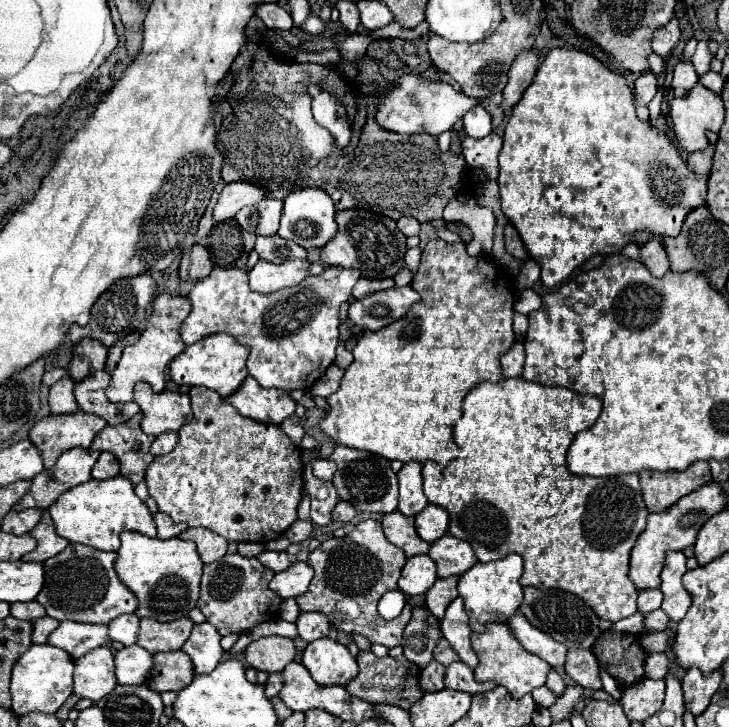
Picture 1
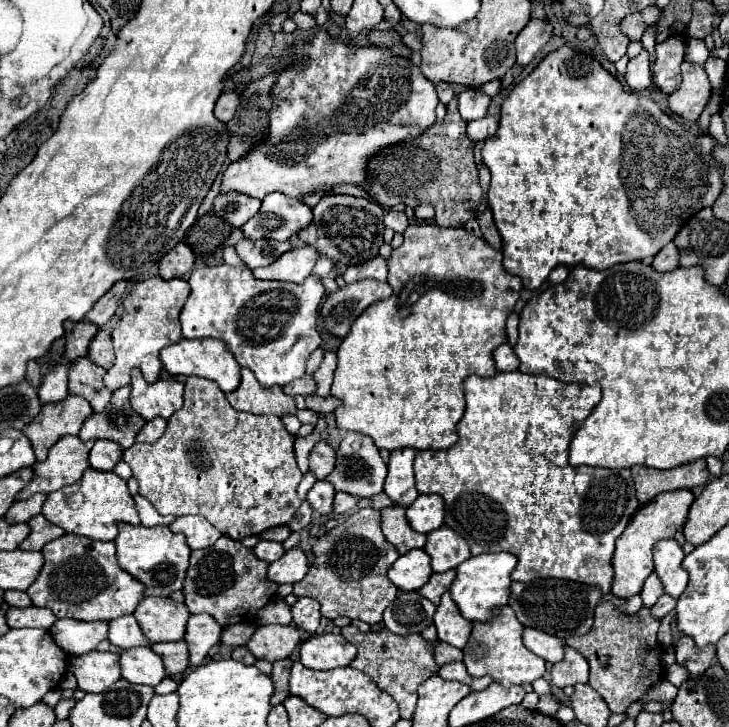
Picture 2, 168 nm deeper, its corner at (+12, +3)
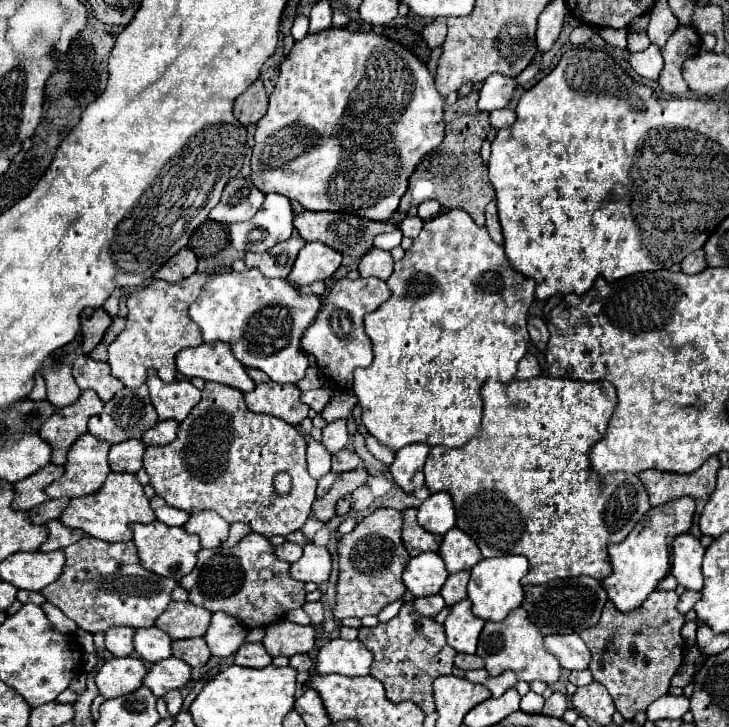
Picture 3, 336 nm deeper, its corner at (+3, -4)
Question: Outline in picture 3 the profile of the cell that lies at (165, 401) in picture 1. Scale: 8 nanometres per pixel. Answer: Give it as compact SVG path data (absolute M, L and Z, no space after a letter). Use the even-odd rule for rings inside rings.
M149 370L147 386L159 420L183 422L193 406L197 406L201 400L201 390L197 390L187 378L177 378L171 384L165 384L153 370Z

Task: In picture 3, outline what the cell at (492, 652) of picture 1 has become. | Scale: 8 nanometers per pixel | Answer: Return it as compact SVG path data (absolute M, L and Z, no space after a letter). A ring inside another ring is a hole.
M523 608L513 610L509 614L509 618L503 622L485 622L485 628L483 628L483 632L479 636L479 644L477 644L477 656L481 656L485 660L485 670L489 672L489 676L499 676L505 670L511 670L523 682L541 680L545 684L553 684L553 682L557 682L557 678L561 674L559 662L555 660L555 656L545 652L543 636L529 622L527 612Z

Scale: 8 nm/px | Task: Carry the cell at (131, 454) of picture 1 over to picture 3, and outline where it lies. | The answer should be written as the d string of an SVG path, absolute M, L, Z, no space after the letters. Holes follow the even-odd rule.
M143 384L143 386L135 388L135 390L123 388L121 392L117 392L109 400L109 404L105 404L103 412L89 420L89 432L93 436L97 436L99 440L105 440L109 444L117 444L117 442L125 442L125 440L131 440L131 438L141 438L143 432L147 432L155 424L157 424L157 412L151 406L147 386Z

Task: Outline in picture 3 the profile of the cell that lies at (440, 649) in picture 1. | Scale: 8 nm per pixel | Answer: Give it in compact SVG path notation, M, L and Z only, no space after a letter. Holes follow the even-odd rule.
M457 654L455 656L455 668L461 668L461 670L477 670L477 668L483 668L483 660L475 654Z

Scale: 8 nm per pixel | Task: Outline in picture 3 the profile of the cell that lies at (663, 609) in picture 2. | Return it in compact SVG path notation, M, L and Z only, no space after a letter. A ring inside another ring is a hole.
M685 590L683 594L681 594L681 598L679 598L679 602L677 602L677 610L681 612L681 614L687 614L693 606L695 606L695 602L701 598L701 594L699 592L693 592L693 590Z

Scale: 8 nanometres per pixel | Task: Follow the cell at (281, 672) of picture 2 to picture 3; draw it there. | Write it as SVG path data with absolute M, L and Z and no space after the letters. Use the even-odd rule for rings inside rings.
M295 654L289 658L289 666L297 670L297 690L295 690L295 700L301 698L301 694L309 688L309 676L313 670L313 662L307 654Z

